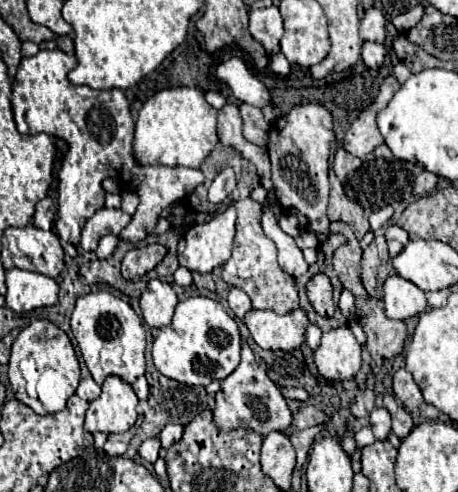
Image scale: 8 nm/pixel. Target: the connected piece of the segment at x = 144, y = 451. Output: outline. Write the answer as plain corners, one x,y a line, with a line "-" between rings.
153,437
153,439
147,439
147,441
143,441
143,445
139,447
139,455
145,459
145,461
149,461
149,463
155,463
157,461
157,453
159,453
159,449
161,449
161,445
159,445
159,439
157,437

